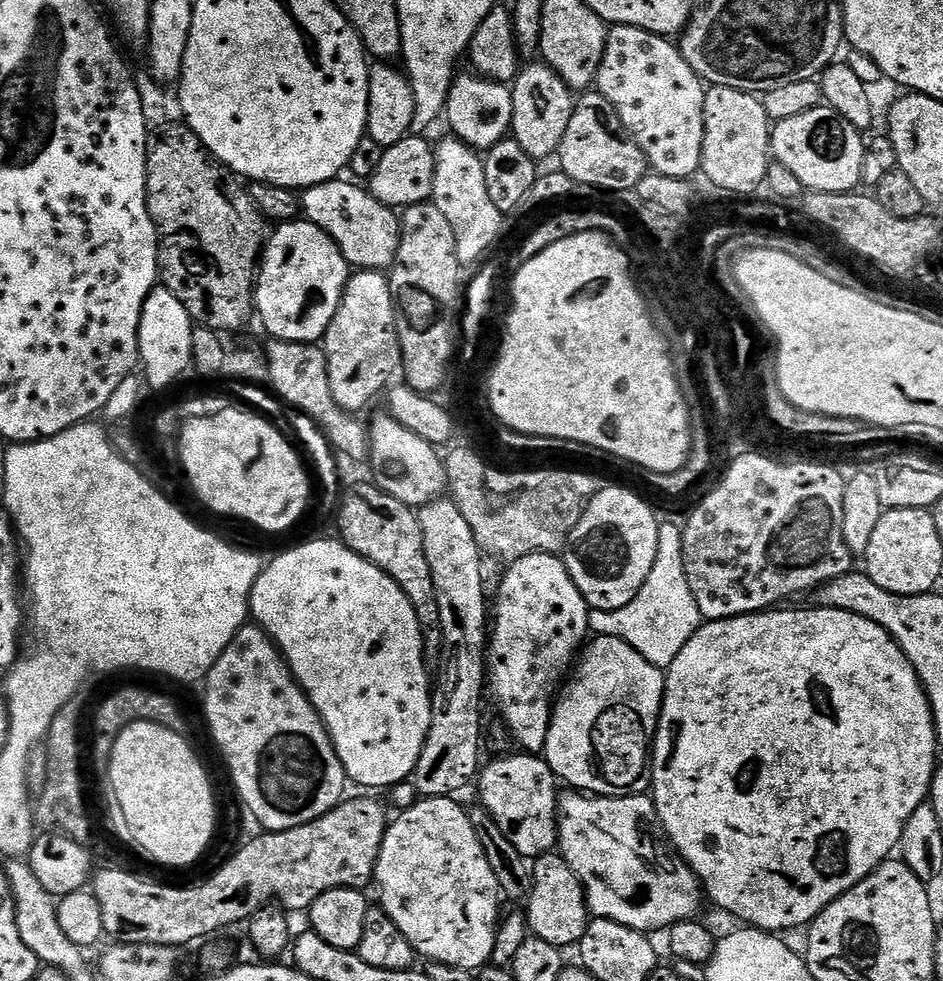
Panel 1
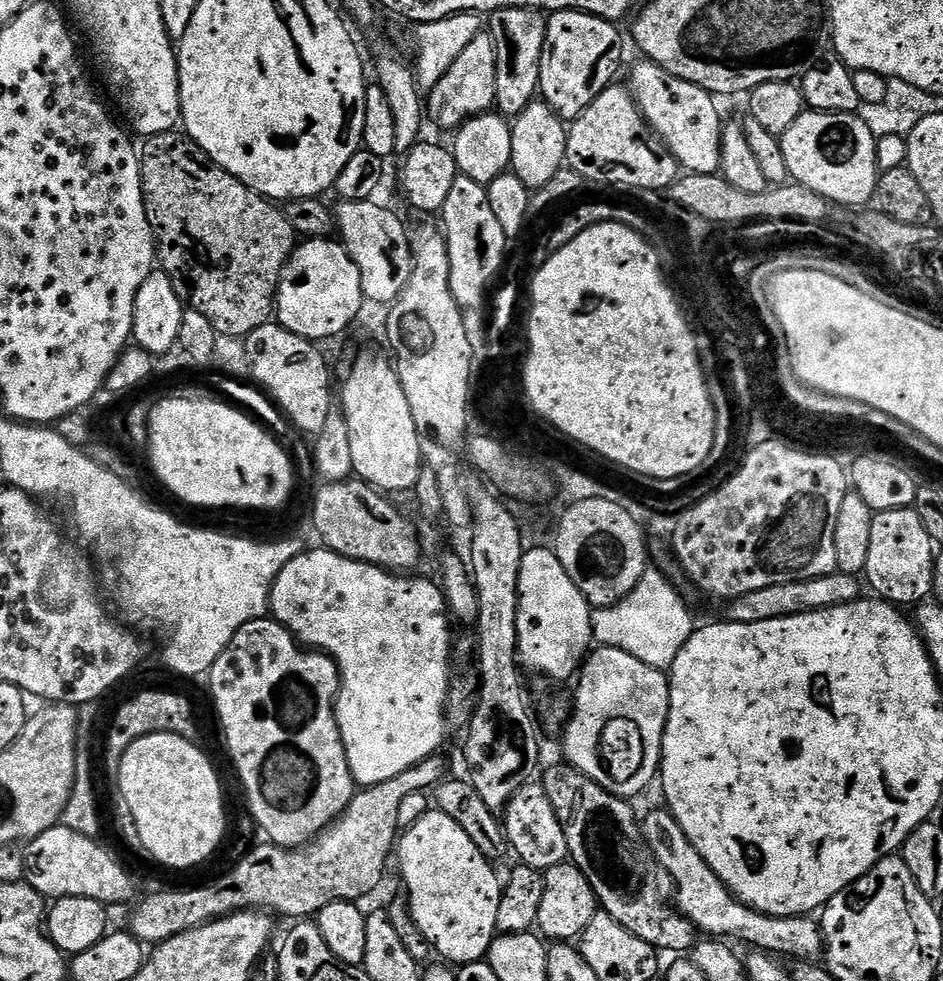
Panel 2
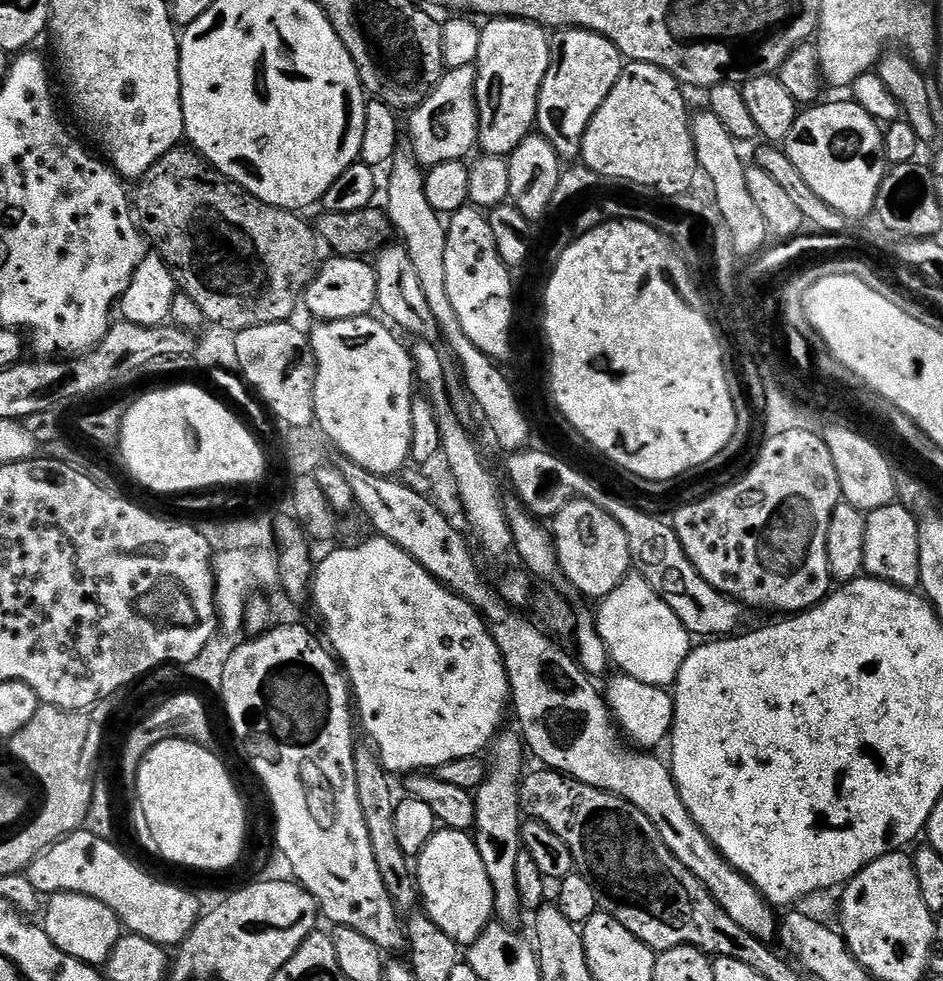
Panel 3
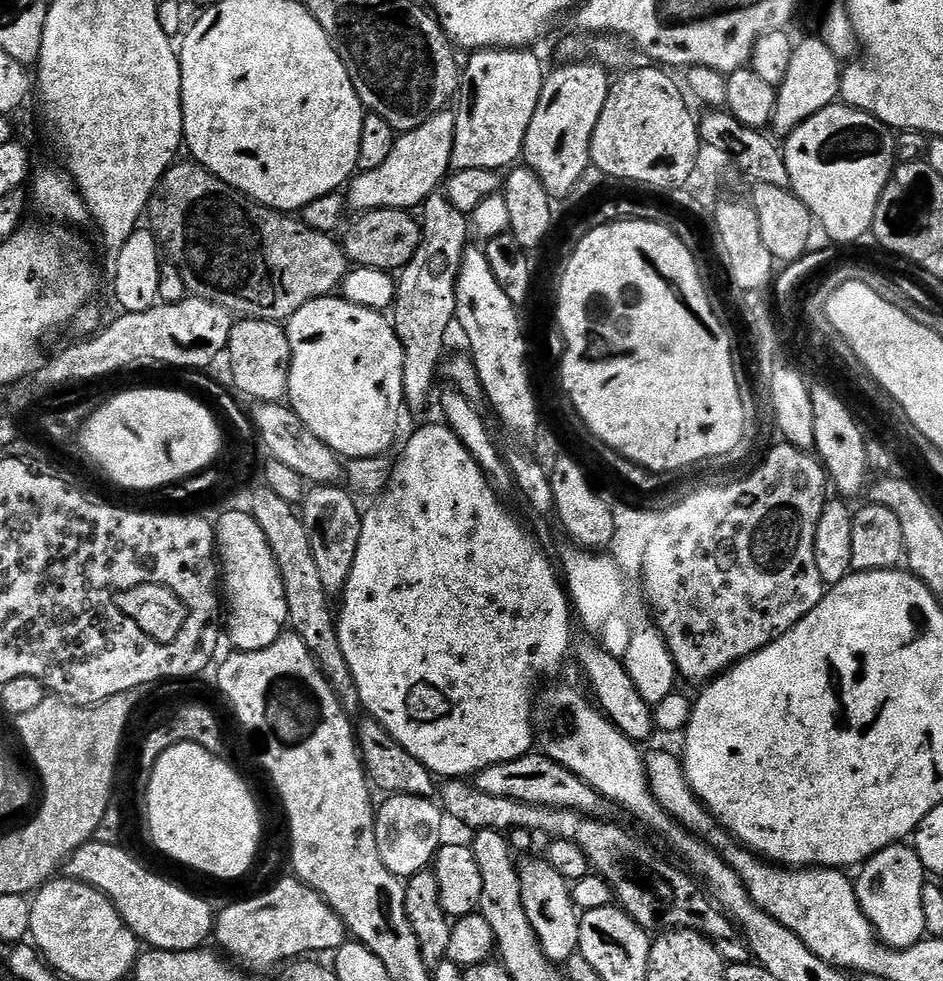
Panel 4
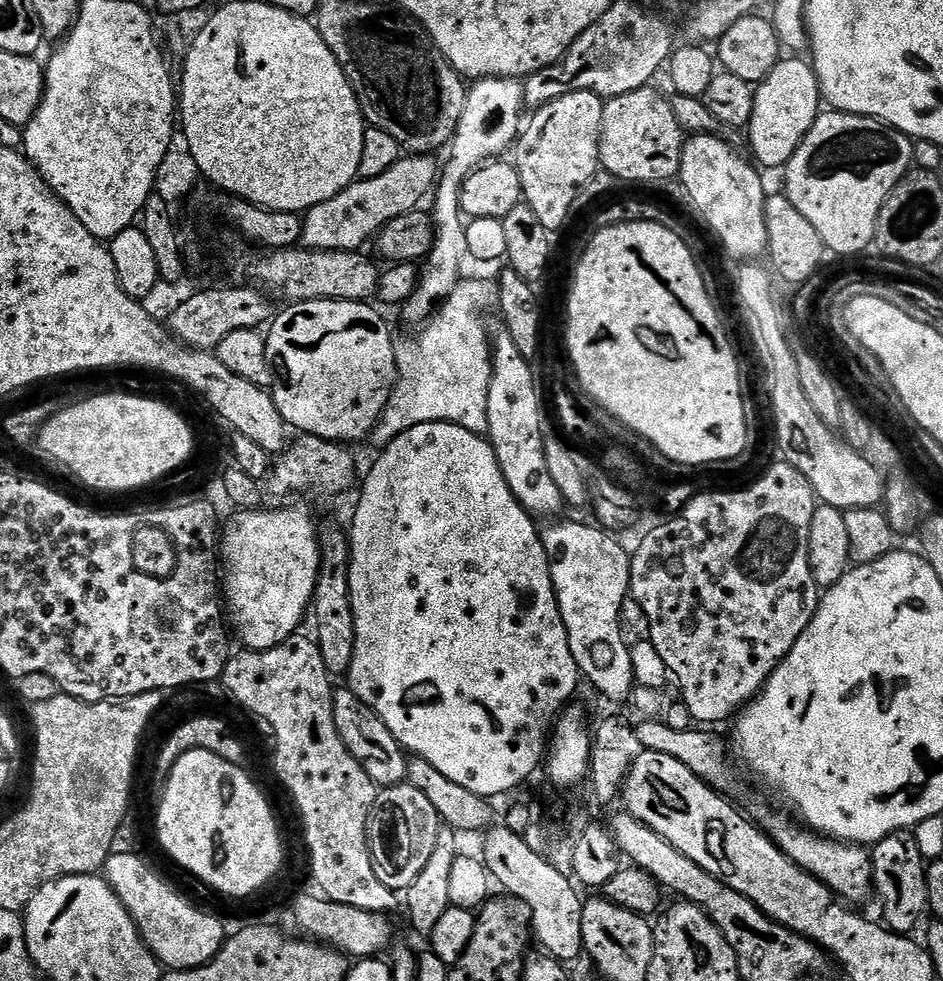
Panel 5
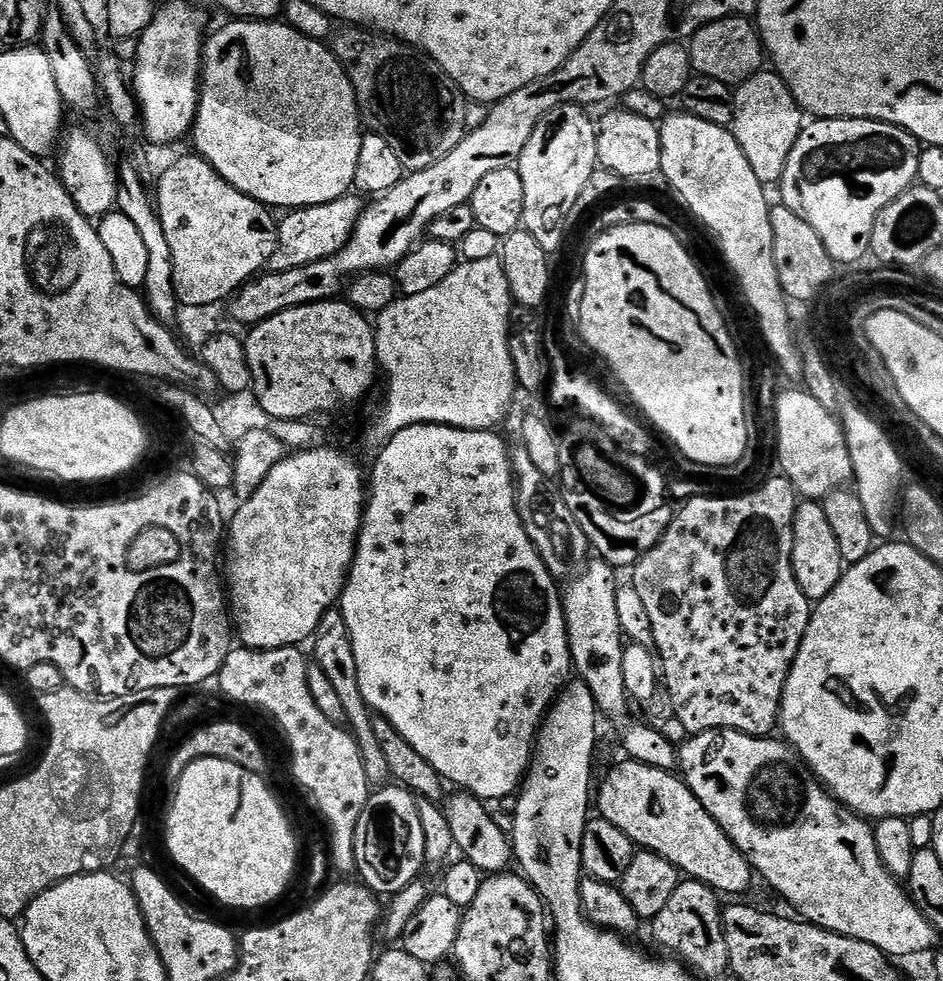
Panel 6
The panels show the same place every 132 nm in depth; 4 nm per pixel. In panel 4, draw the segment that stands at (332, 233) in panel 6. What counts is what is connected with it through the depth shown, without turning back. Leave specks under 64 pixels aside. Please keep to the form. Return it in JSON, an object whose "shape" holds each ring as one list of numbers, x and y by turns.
{"shape":[[445,110,434,114,422,126,397,135,390,158,378,166,378,170,357,171,346,190,347,203,357,206,357,211,390,208,404,211,414,210,423,205,425,198,445,183,452,168,454,130,456,113]]}

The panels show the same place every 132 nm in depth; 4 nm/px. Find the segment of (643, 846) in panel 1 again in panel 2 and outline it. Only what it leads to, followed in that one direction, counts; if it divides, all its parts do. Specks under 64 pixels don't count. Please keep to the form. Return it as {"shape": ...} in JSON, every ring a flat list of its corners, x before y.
{"shape":[[667,810,652,812,643,817,644,840,652,851,656,861,668,872,674,885,674,903,687,920,705,937,723,938,728,942,741,940,749,944,749,949,777,957,796,956,797,961,812,962,823,953,824,937,819,923,807,916,768,916,757,908,743,904,731,890,726,887,710,870,708,863,694,850,694,846,686,838,682,826]]}

